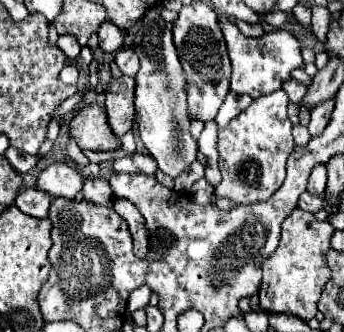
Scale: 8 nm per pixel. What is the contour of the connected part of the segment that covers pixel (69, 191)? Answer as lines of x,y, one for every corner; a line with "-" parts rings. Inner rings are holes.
60,166
58,178
52,178
50,182
36,182
36,188
42,192
48,192
50,196
64,196
64,198
74,198
76,194
82,192
84,178
82,174
72,168
72,166

